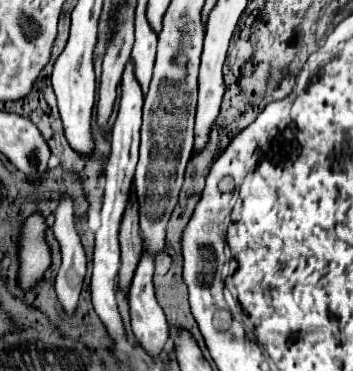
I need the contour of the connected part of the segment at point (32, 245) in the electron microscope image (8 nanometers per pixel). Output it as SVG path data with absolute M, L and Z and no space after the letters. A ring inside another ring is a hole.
M31 215L23 225L21 237L21 287L33 287L51 263L49 245L45 243L45 219L41 215Z

